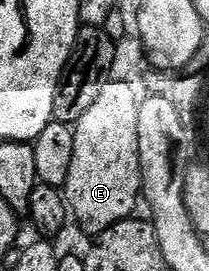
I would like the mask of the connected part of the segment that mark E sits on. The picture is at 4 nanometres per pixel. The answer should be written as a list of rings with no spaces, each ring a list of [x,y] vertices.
[[[124,78],[110,79],[103,92],[93,103],[91,110],[79,118],[73,128],[75,138],[75,154],[71,158],[71,174],[67,174],[67,182],[63,195],[68,203],[74,221],[81,223],[85,232],[100,234],[115,226],[120,220],[130,219],[137,208],[137,199],[143,196],[141,183],[141,163],[139,162],[139,106],[141,100],[137,96],[138,89]]]

